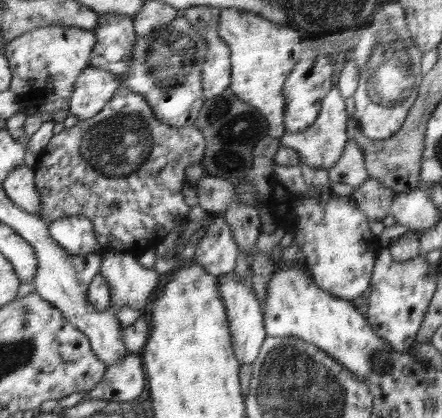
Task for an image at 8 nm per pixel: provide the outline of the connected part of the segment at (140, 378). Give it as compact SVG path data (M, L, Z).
M130 352L118 364L106 368L98 385L88 391L89 399L131 402L144 389L145 370L140 353Z

